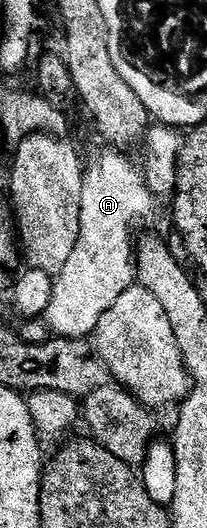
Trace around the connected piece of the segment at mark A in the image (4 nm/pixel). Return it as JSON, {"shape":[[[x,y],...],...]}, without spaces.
{"shape":[[[162,126],[150,127],[145,134],[145,172],[135,161],[121,150],[105,150],[102,156],[88,161],[84,169],[83,198],[79,210],[79,242],[75,242],[75,250],[71,250],[71,258],[67,258],[67,266],[56,273],[53,281],[51,302],[44,314],[44,321],[54,337],[67,340],[84,340],[92,337],[99,326],[99,318],[115,306],[119,294],[123,294],[135,284],[135,235],[133,227],[140,220],[145,220],[153,212],[157,200],[153,196],[172,197],[177,188],[177,160],[181,157],[183,136],[178,129]]]}

